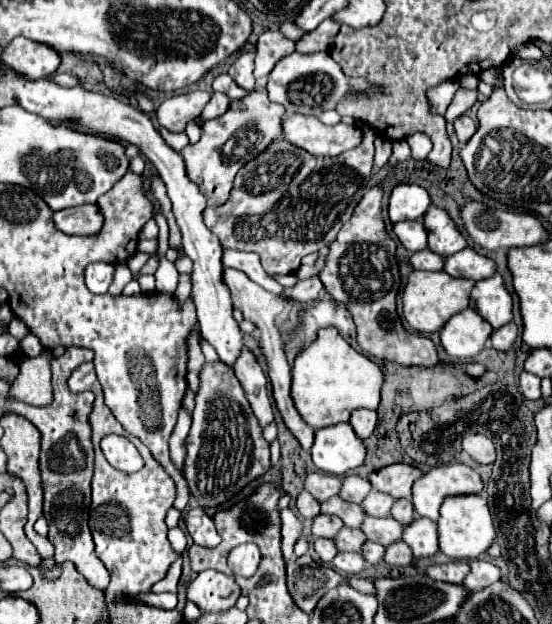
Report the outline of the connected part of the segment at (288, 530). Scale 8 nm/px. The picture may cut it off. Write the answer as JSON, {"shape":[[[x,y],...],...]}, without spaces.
{"shape":[[[284,508],[280,512],[280,518],[282,520],[282,554],[285,561],[288,562],[294,554],[294,544],[302,536],[302,522],[298,520],[298,516],[292,508]]]}

